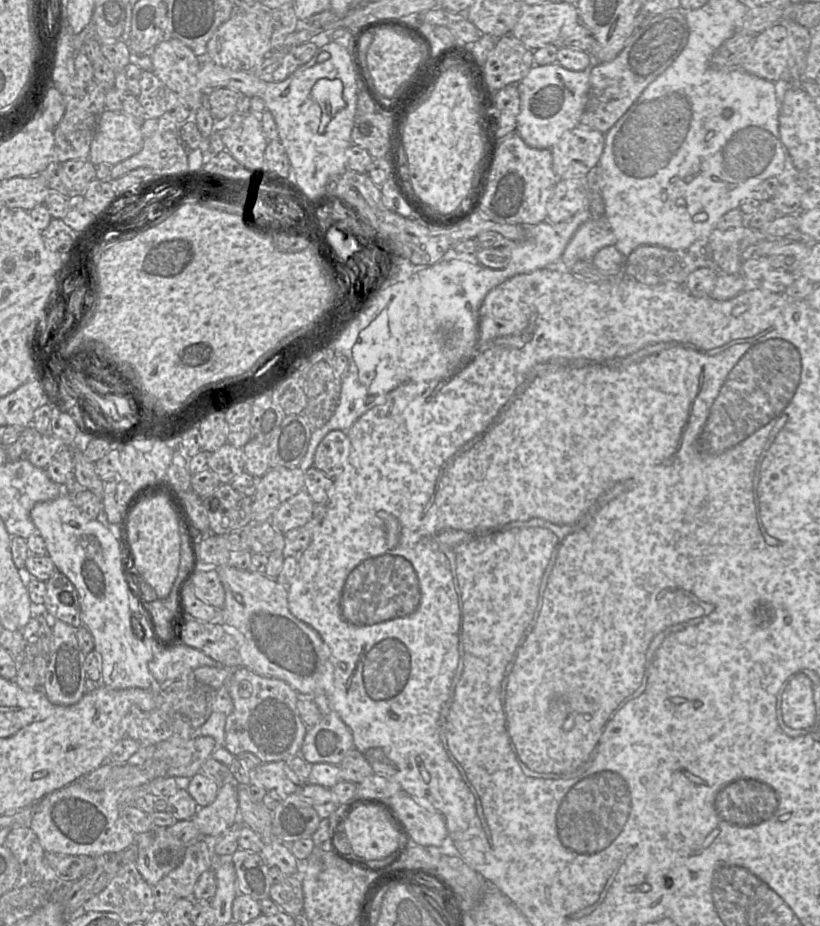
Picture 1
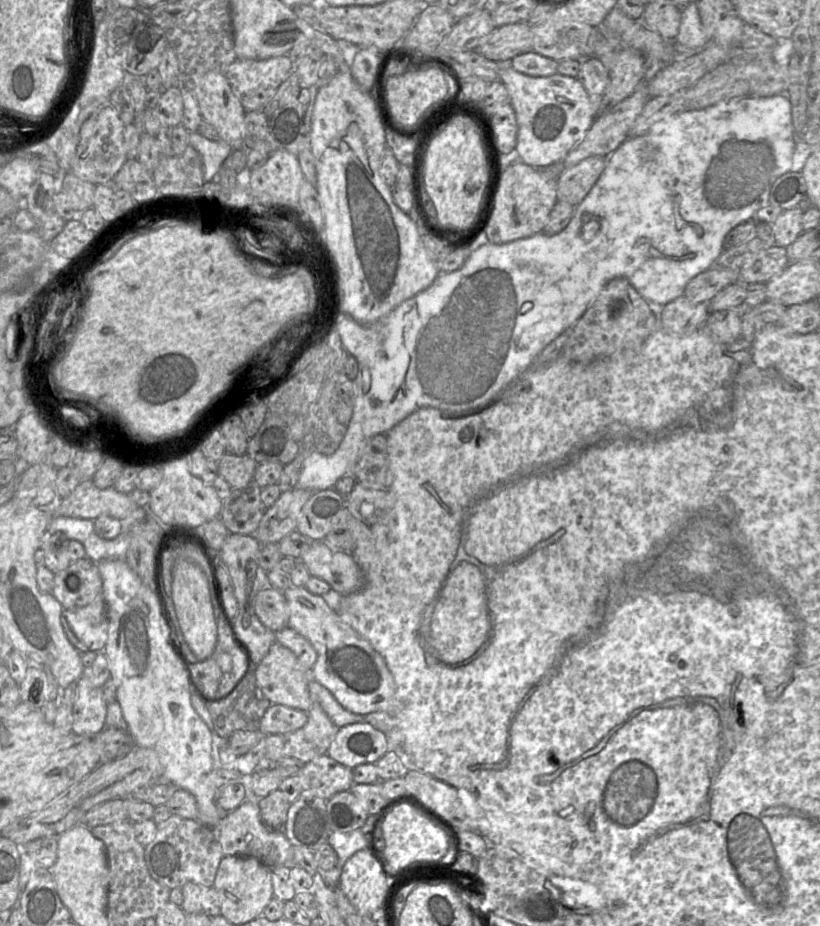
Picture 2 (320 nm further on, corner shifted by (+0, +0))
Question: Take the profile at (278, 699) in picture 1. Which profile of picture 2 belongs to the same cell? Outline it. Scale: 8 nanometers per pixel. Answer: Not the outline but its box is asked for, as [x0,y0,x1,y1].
[259,704,308,735]

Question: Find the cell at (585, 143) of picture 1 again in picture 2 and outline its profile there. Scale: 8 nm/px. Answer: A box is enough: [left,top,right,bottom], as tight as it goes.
[557,156,605,206]

